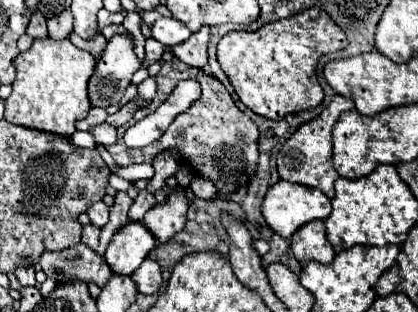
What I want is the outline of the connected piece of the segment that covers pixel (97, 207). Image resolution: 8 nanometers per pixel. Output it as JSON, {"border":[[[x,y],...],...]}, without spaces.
{"border":[[[95,202],[91,208],[89,208],[89,218],[91,218],[91,224],[95,226],[105,226],[109,222],[109,208],[105,206],[105,202]]]}

